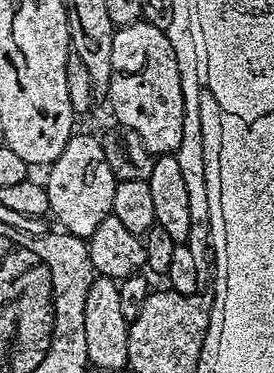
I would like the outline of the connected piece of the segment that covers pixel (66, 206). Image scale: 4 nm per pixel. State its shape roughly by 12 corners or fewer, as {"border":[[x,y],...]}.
{"border":[[76,132],[46,170],[50,216],[90,239],[117,184],[98,136]]}

